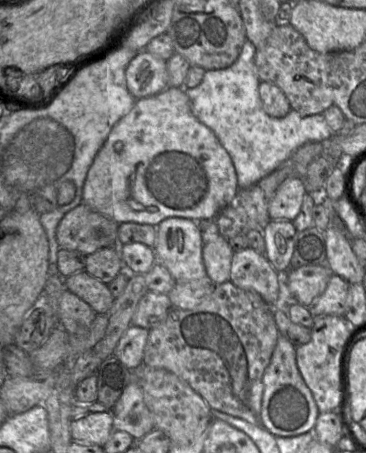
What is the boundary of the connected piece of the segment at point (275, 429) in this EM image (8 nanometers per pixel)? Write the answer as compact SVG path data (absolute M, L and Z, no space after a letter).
M279 335L270 363L263 375L262 426L274 436L292 437L312 432L319 416L313 395L296 363L296 347Z

